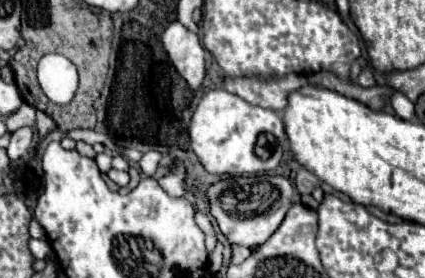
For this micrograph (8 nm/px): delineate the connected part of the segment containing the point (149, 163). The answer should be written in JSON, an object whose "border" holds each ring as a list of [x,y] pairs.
{"border":[[[147,151],[147,153],[143,153],[143,157],[141,157],[141,161],[139,161],[139,167],[141,167],[141,171],[145,173],[145,175],[153,175],[155,173],[155,169],[157,169],[157,163],[161,161],[161,153],[159,151]]]}

